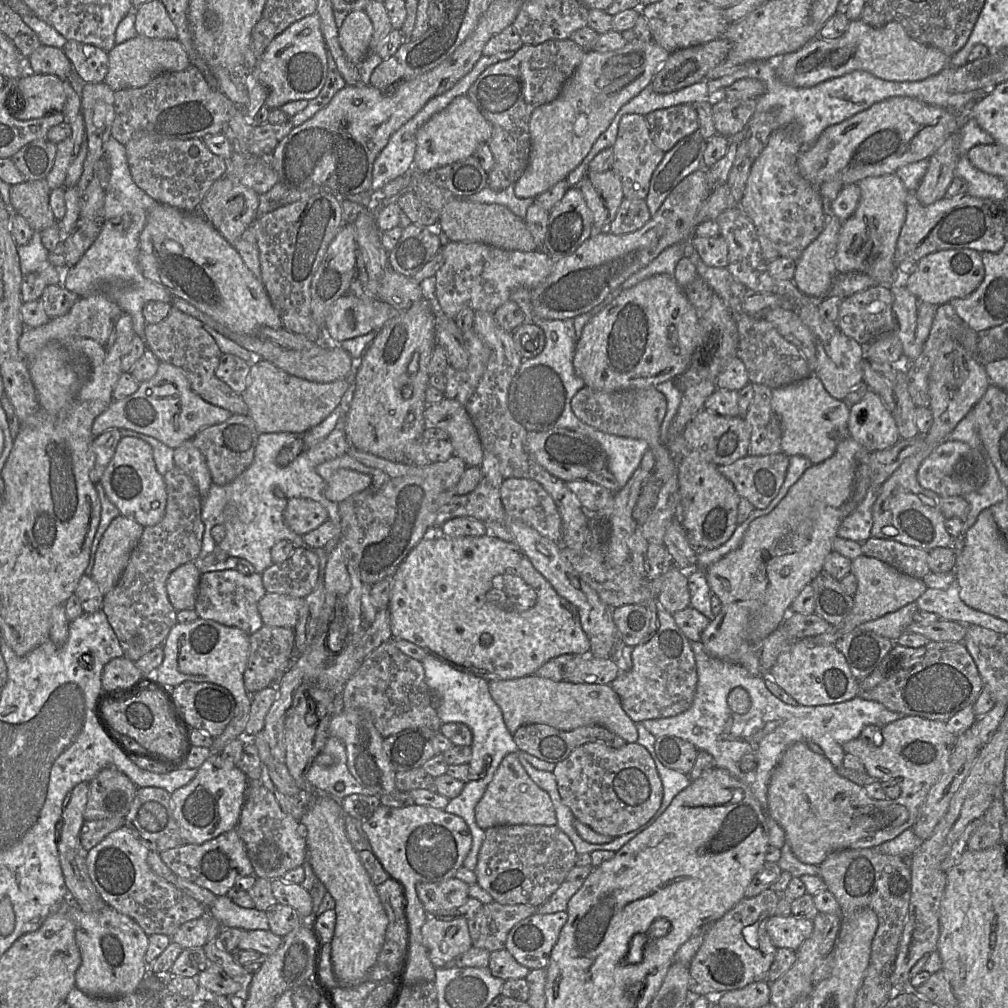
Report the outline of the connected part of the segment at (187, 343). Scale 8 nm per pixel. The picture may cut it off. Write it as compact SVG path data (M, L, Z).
M173 306L169 315L163 321L155 324L147 323L147 326L145 327L144 341L147 349L151 350L160 362L170 363L182 369L189 379L193 391L202 399L230 411L232 415L248 415L248 406L245 403L243 396L235 392L228 384L216 376L215 372L219 365L222 352L215 339L205 330L203 325L204 324L197 318Z

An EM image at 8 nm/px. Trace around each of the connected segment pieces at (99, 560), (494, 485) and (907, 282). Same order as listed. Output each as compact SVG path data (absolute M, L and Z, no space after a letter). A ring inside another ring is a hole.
M119 515L105 531L92 569L92 578L103 595L109 593L120 580L143 530L141 524Z
M484 451L479 468L481 480L478 486L466 495L455 495L434 514L432 530L435 533L446 521L457 517L473 517L482 522L496 521L505 524L506 513L500 497L500 487L504 479L498 458Z
M968 248L947 249L928 254L917 263L916 270L901 282L919 300L932 305L950 303L973 293L985 276L981 253Z

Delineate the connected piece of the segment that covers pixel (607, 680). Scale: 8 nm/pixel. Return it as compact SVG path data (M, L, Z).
M587 655L571 663L565 671L565 681L572 683L611 684L619 668L612 658L595 658Z

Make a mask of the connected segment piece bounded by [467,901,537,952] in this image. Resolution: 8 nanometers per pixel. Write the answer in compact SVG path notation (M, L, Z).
M483 904L472 919L467 920L472 946L489 952L505 949L509 931L521 920L536 914L536 907L525 904Z

